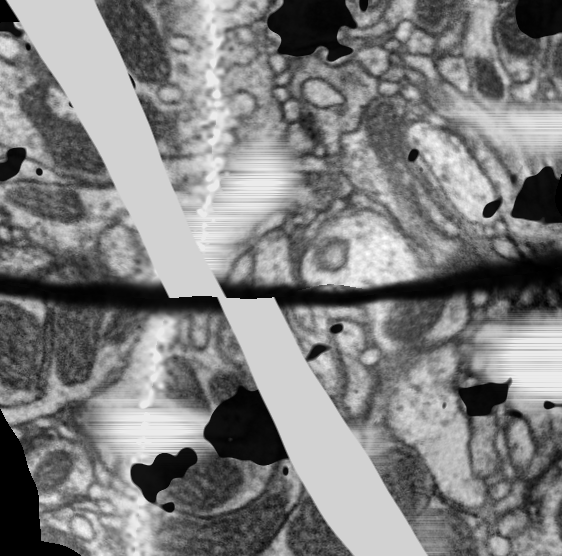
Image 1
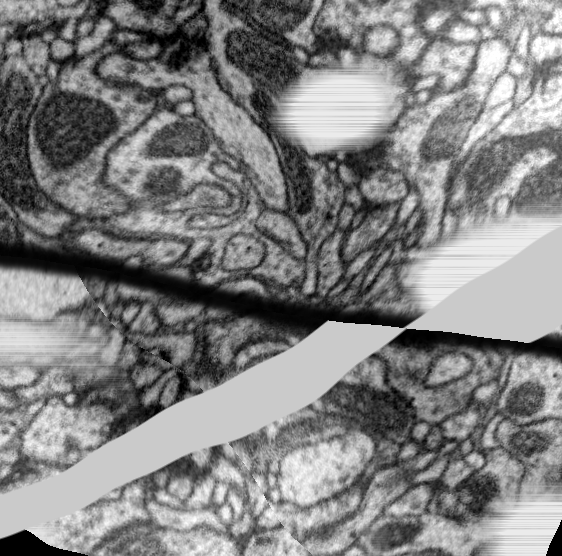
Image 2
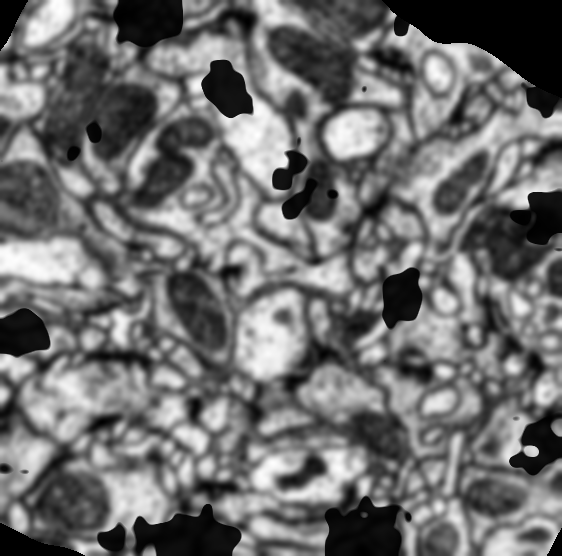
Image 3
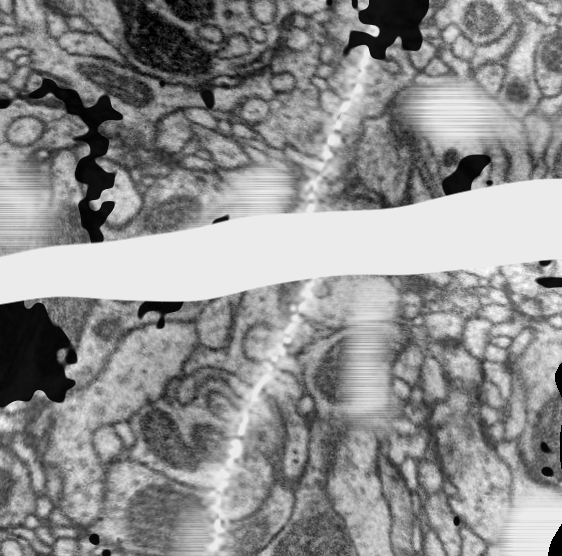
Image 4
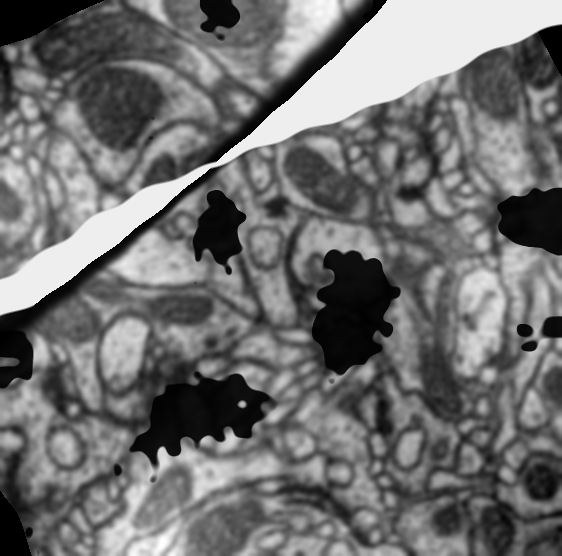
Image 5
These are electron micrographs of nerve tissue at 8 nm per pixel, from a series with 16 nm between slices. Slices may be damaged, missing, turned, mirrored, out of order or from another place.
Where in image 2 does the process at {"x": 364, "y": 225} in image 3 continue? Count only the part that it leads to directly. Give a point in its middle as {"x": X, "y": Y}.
{"x": 347, "y": 215}

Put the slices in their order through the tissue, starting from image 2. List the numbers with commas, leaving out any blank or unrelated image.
2, 1, 5, 4, 3

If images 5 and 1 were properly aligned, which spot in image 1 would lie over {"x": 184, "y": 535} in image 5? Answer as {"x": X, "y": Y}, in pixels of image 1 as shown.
{"x": 50, "y": 163}

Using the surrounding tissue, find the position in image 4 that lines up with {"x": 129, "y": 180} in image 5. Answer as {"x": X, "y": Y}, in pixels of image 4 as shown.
{"x": 138, "y": 458}

